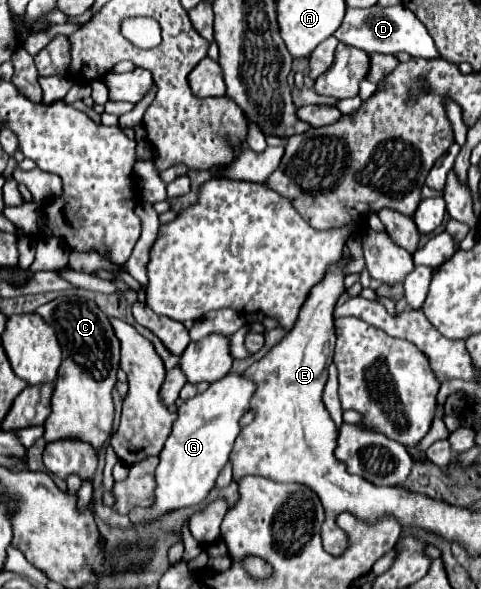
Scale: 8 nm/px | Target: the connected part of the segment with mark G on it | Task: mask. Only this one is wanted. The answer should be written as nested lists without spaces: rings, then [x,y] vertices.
[[[225,375],[223,379],[211,383],[205,393],[195,395],[179,407],[179,417],[173,423],[173,431],[159,453],[153,503],[131,511],[131,523],[155,523],[161,515],[199,505],[209,495],[219,471],[229,461],[229,453],[239,435],[239,419],[249,409],[253,391],[255,385],[249,379],[243,379],[241,375]]]

